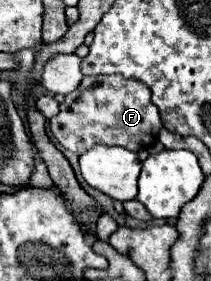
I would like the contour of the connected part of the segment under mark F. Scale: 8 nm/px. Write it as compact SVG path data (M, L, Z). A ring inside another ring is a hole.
M122 75L84 77L78 89L64 97L60 113L50 119L52 135L64 149L76 155L82 155L96 143L120 145L130 151L146 149L156 141L160 127L162 121L156 105L150 101L150 89L136 79L126 79Z

